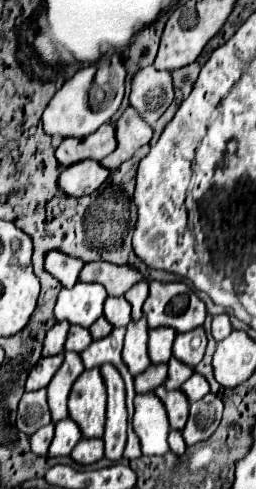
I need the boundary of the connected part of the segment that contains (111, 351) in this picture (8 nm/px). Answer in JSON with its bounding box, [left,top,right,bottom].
[81,328,133,380]

